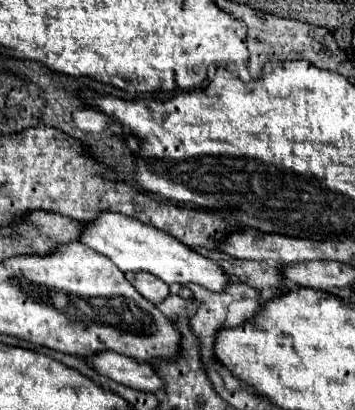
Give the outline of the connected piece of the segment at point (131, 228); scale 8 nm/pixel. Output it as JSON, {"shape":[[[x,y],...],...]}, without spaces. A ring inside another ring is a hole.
{"shape":[[[102,213],[96,221],[84,223],[84,233],[80,241],[86,247],[106,255],[122,271],[150,271],[152,275],[160,277],[168,285],[196,283],[214,293],[222,293],[230,285],[230,277],[224,273],[220,263],[192,251],[188,245],[180,243],[168,231],[156,229],[154,225],[142,223],[138,219],[130,219],[120,213]]]}

